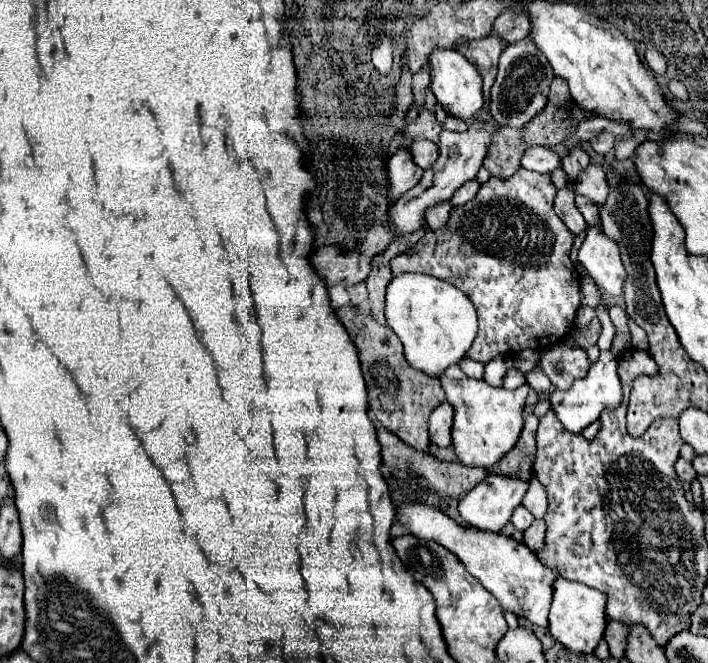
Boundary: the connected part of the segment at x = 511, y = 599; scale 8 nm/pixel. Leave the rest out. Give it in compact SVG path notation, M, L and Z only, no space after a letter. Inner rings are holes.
M404 500L396 504L396 522L408 526L410 534L422 540L434 540L454 552L458 560L466 566L466 570L476 576L486 590L490 590L504 610L512 610L516 616L528 618L532 624L546 628L548 612L550 612L550 596L554 594L554 580L560 578L558 570L542 564L534 550L530 550L524 542L514 540L512 536L496 534L496 532L478 532L476 528L464 528L442 510L426 504Z

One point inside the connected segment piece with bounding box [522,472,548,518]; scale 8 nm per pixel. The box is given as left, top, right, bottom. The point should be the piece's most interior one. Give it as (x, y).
(535, 500)

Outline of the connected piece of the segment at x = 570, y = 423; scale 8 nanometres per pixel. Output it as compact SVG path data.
M600 352L598 360L594 362L592 370L588 370L588 376L582 380L576 380L568 390L554 390L550 404L560 422L570 432L582 432L588 424L596 422L604 410L614 410L622 402L622 384L618 376L618 360L610 352Z

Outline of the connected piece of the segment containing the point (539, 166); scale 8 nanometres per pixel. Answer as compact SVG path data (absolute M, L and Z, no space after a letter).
M542 146L528 148L522 156L522 168L534 170L534 172L540 172L540 174L552 174L560 166L562 166L560 156L554 150L548 150L548 148L542 148Z

